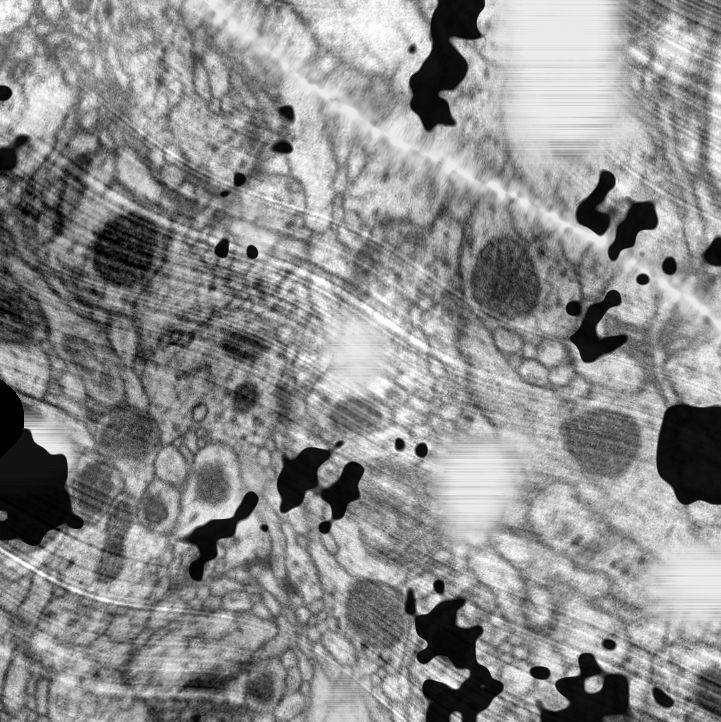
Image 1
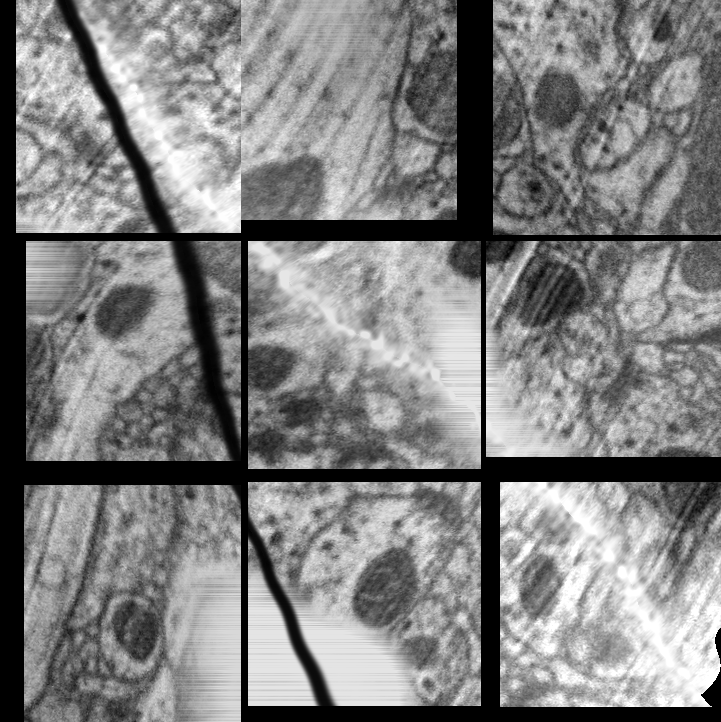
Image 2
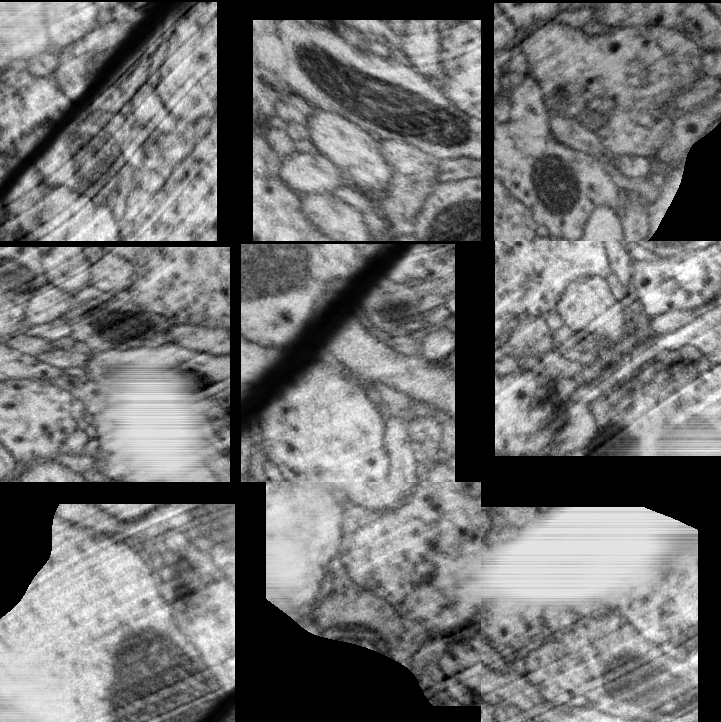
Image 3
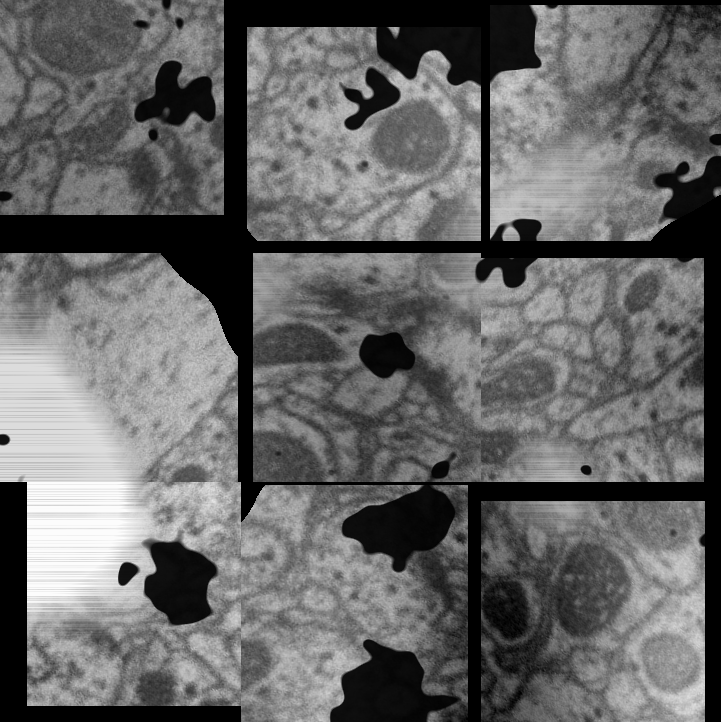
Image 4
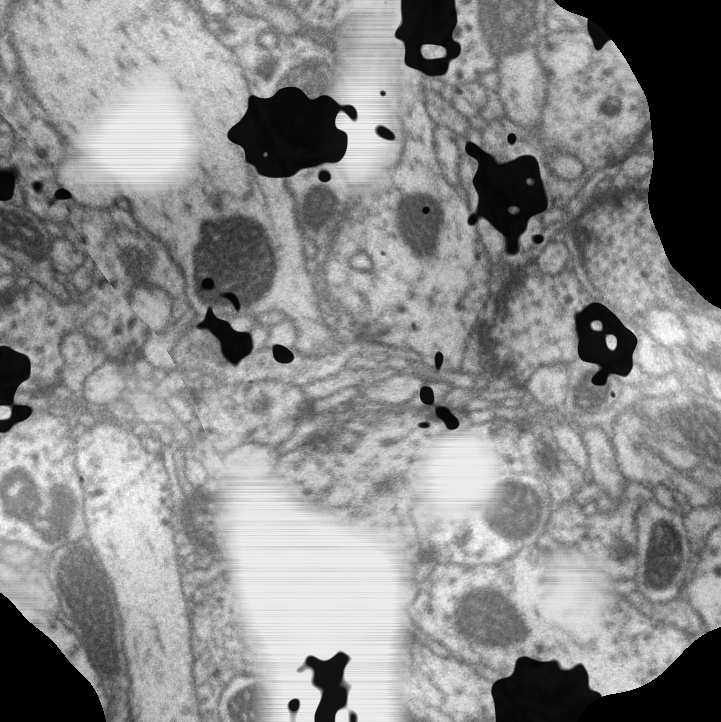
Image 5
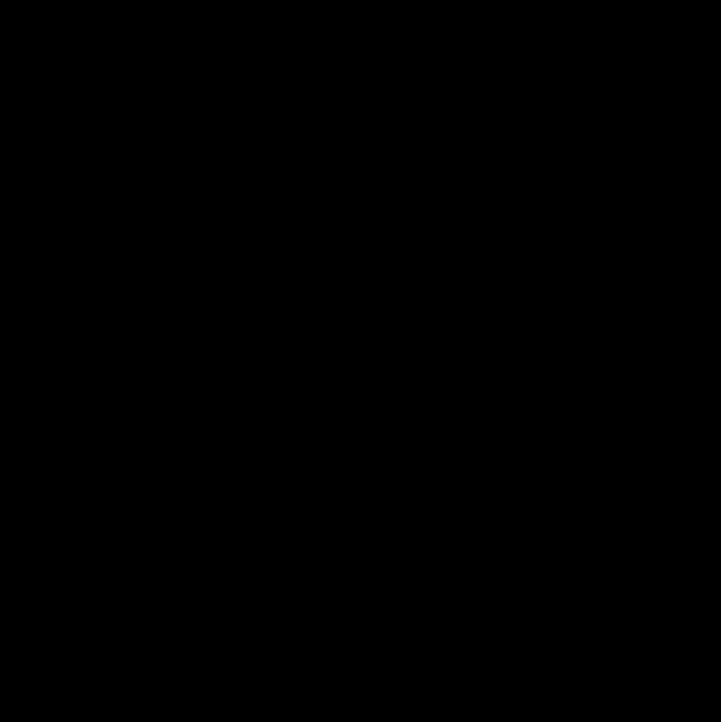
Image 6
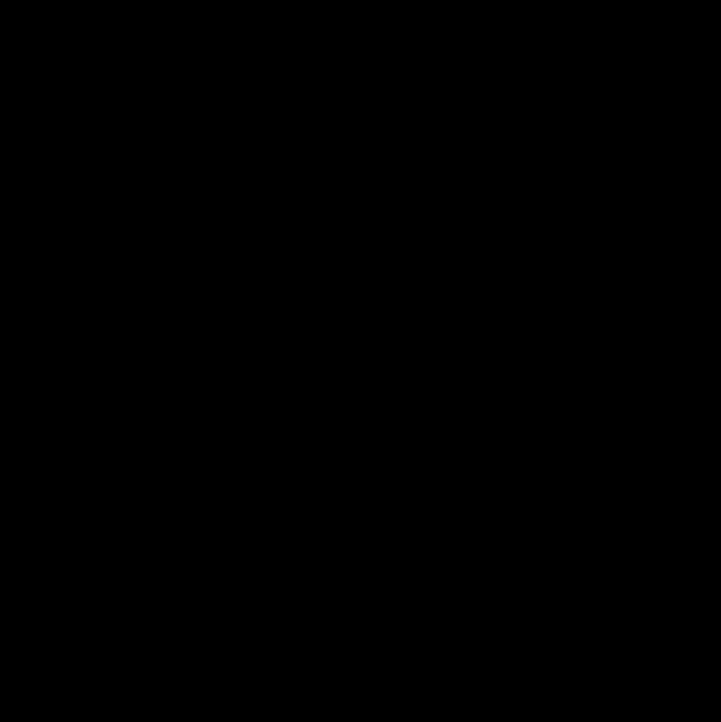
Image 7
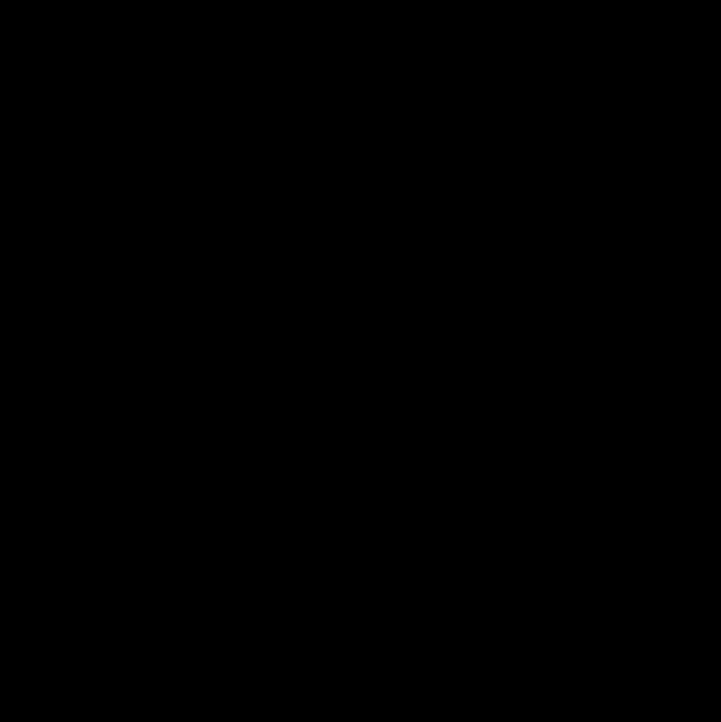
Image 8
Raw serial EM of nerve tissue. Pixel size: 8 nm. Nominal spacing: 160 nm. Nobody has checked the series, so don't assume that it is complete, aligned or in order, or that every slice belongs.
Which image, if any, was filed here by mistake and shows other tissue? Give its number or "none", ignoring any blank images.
1

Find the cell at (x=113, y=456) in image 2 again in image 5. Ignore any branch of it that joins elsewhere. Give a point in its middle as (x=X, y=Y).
(x=229, y=620)

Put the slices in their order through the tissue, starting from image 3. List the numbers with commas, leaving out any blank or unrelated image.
3, 4, 5, 2

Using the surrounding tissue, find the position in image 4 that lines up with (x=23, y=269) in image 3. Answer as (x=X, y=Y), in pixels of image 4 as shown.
(x=635, y=275)

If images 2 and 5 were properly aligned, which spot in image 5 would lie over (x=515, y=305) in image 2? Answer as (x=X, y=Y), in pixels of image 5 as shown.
(x=484, y=265)

